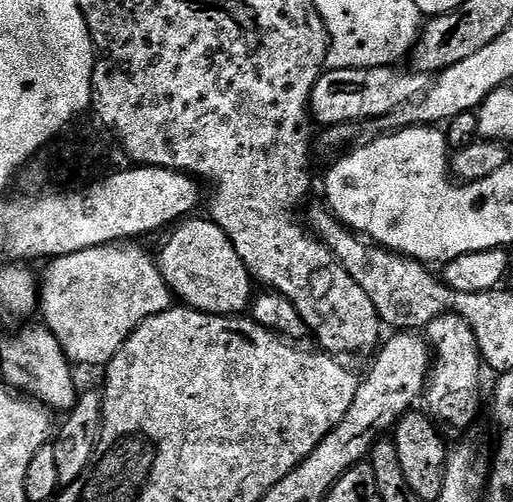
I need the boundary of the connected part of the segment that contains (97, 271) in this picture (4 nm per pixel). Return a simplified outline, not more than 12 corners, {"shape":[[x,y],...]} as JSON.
{"shape":[[139,245],[48,260],[39,315],[70,364],[104,368],[174,306]]}

